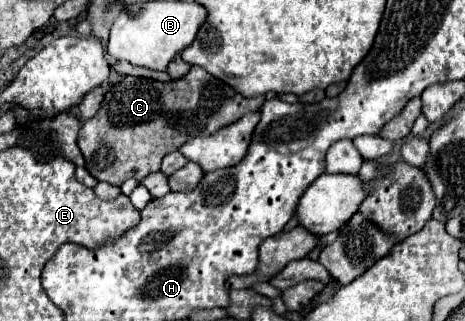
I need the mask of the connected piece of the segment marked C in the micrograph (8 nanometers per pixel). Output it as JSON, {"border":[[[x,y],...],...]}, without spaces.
{"border":[[[192,66],[184,78],[172,80],[170,84],[122,76],[104,94],[104,102],[96,116],[82,124],[78,148],[86,160],[86,170],[96,180],[120,186],[128,178],[142,180],[158,172],[162,158],[190,138],[190,124],[194,124],[194,136],[212,134],[248,112],[258,112],[262,104],[264,96],[246,98],[198,66]]]}

